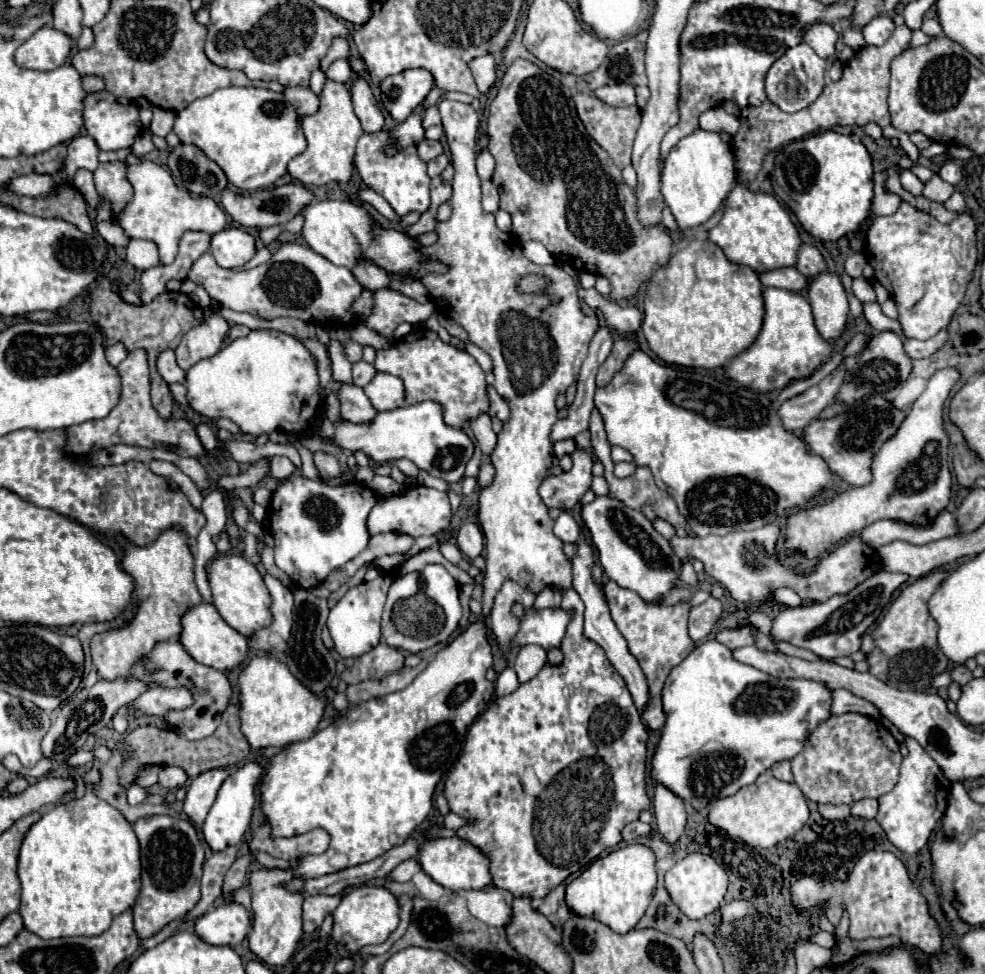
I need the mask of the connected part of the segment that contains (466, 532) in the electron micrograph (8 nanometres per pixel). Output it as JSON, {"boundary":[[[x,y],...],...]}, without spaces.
{"boundary":[[[464,523],[456,535],[456,545],[466,557],[470,559],[478,557],[484,547],[484,537],[480,527],[476,523]]]}

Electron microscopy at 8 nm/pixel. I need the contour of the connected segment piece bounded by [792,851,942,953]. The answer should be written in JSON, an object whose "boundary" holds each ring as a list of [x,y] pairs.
{"boundary":[[[868,851],[850,873],[848,881],[818,883],[812,877],[802,877],[792,885],[792,901],[798,909],[824,905],[824,915],[832,925],[838,925],[842,913],[850,913],[850,937],[888,937],[898,935],[904,945],[936,953],[942,945],[940,927],[928,911],[928,903],[908,877],[904,863],[894,853]]]}

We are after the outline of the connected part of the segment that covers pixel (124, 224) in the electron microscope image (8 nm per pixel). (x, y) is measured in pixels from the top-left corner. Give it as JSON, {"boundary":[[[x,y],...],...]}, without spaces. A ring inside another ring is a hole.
{"boundary":[[[140,159],[136,165],[128,167],[128,181],[134,189],[132,201],[120,213],[116,213],[114,219],[130,239],[146,239],[156,243],[160,265],[170,265],[174,261],[180,237],[186,229],[214,235],[226,227],[224,211],[210,197],[196,197],[186,189],[178,189],[170,173],[148,159]]]}

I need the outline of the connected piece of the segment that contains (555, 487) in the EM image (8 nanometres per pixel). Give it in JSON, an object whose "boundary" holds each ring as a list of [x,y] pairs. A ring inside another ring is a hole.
{"boundary":[[[578,449],[572,453],[572,469],[562,475],[550,475],[540,485],[540,497],[546,507],[570,509],[592,485],[592,457]]]}

